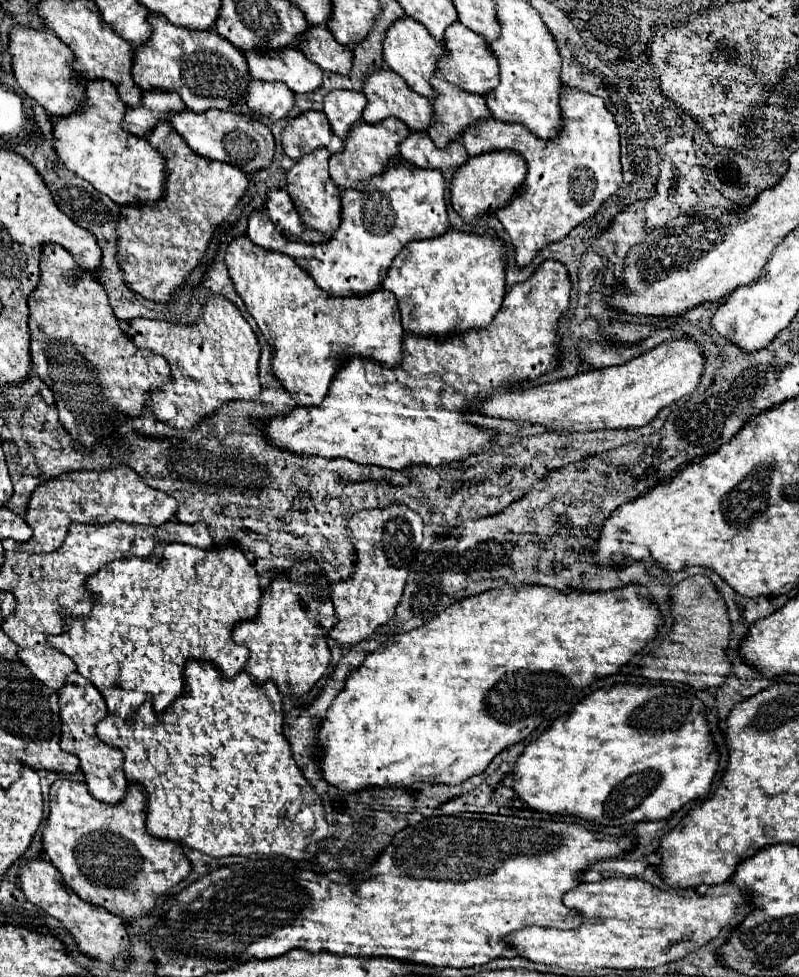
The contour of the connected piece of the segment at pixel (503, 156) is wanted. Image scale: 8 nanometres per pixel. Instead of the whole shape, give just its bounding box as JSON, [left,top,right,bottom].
[451,151,527,223]

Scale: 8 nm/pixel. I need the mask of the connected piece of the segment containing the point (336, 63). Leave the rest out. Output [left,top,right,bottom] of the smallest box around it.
[299,27,353,75]

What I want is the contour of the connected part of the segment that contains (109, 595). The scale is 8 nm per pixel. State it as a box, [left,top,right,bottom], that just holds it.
[49,543,261,721]

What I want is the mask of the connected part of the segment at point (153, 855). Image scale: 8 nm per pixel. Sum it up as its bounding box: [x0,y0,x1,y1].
[43,781,191,923]

